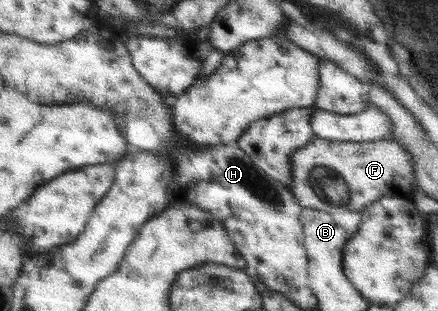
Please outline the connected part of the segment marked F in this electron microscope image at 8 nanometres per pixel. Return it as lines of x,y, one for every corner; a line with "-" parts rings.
316,137
291,154
291,185
288,189
303,207
332,212
344,207
346,210
359,211
388,194
412,199
413,194
419,191
412,177
413,158
403,144
395,139
354,142

